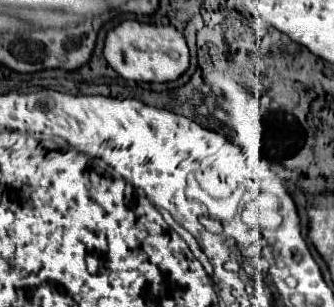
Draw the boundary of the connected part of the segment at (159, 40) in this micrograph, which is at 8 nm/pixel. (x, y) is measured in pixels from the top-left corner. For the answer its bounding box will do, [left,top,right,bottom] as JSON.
[104,19,190,83]

